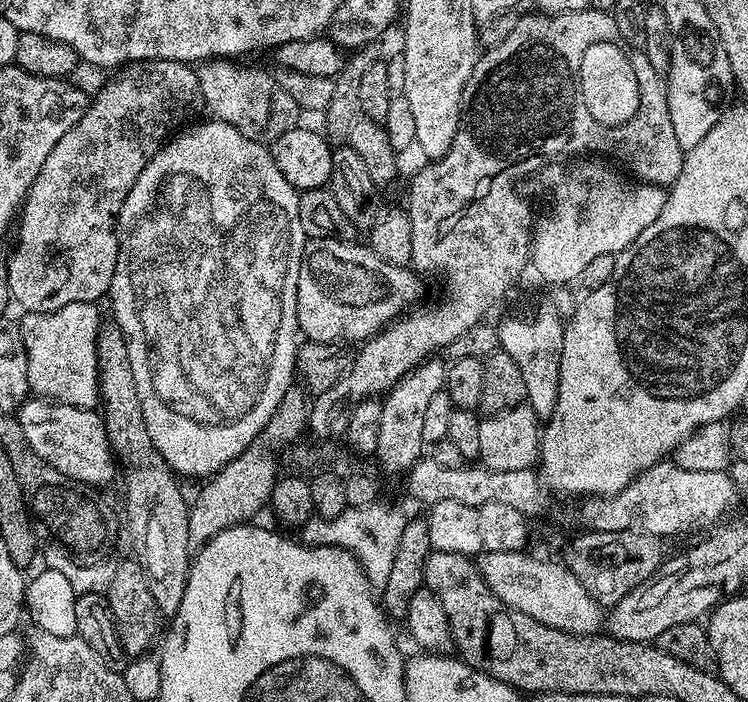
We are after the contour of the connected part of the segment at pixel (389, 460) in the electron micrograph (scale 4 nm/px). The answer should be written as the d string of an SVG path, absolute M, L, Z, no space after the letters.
M429 358L420 361L386 393L382 400L382 426L378 426L378 446L375 455L380 456L384 468L407 470L421 459L426 445L422 438L422 413L430 406L434 394L445 391L446 364L443 359Z

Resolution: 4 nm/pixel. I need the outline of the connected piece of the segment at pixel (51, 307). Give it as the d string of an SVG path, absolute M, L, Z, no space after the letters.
M141 60L127 65L120 74L121 76L117 80L110 81L97 96L93 95L91 97L82 122L78 122L78 126L74 126L74 130L68 131L62 138L62 142L58 142L58 146L54 146L54 150L50 150L50 158L46 158L46 162L42 162L42 170L38 170L38 178L34 178L28 196L18 213L20 241L17 242L16 249L10 252L8 256L8 294L15 303L17 300L24 307L23 311L25 313L60 312L62 306L70 306L70 302L90 304L99 301L99 296L107 297L109 295L114 270L118 262L118 254L120 253L120 241L114 231L114 224L112 228L112 216L114 218L120 216L122 206L126 202L126 196L130 194L138 174L142 174L142 170L148 165L150 158L154 158L156 151L164 147L169 137L189 123L189 121L187 122L188 115L195 110L196 104L198 108L201 103L200 77L197 69L189 66L183 60Z

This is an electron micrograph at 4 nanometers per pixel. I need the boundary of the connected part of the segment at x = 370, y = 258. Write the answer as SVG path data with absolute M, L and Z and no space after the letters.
M322 238L308 240L304 245L302 266L298 270L298 322L301 333L313 344L369 340L405 311L404 304L413 303L411 300L416 292L417 273L398 270L397 265L378 258L378 254L374 254L367 243L356 243L352 240Z

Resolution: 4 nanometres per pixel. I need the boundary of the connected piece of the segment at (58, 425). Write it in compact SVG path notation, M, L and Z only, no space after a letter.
M29 398L16 409L14 415L22 426L22 434L26 434L26 442L30 442L30 450L54 466L54 470L61 472L66 479L80 486L111 482L116 472L112 465L114 453L99 411L57 404L47 398Z

